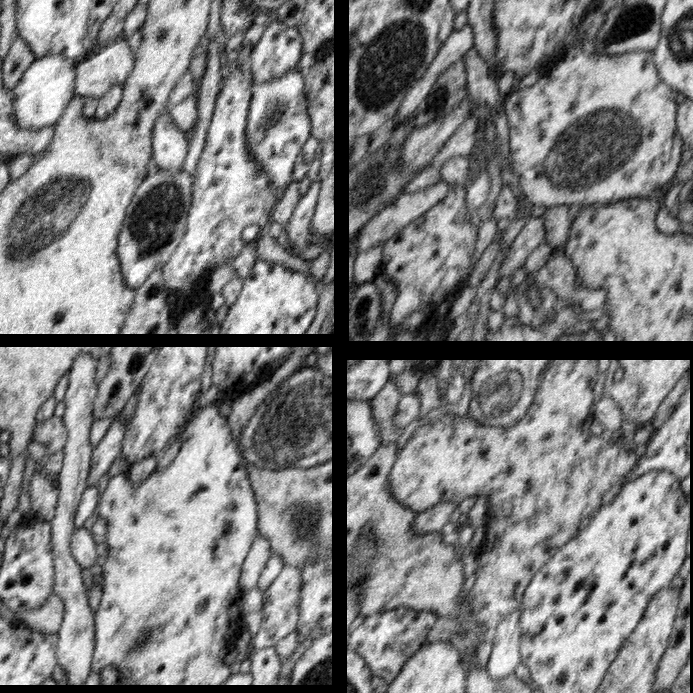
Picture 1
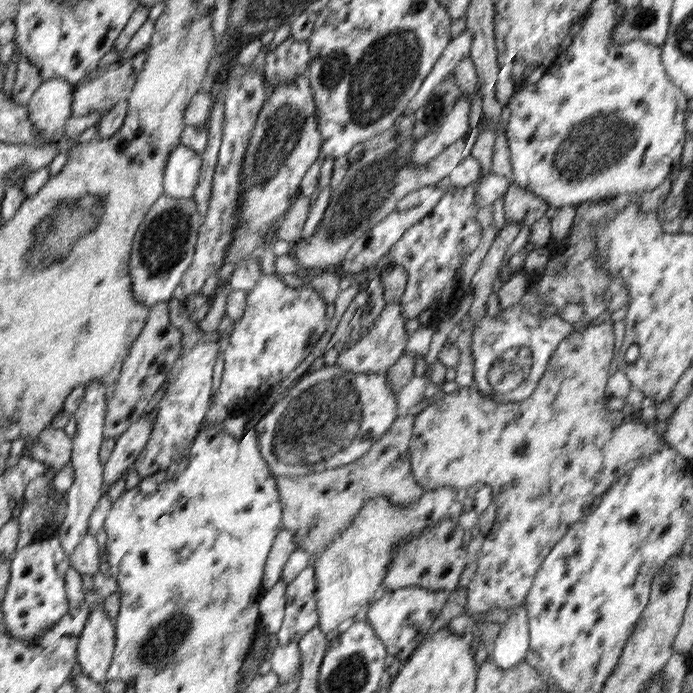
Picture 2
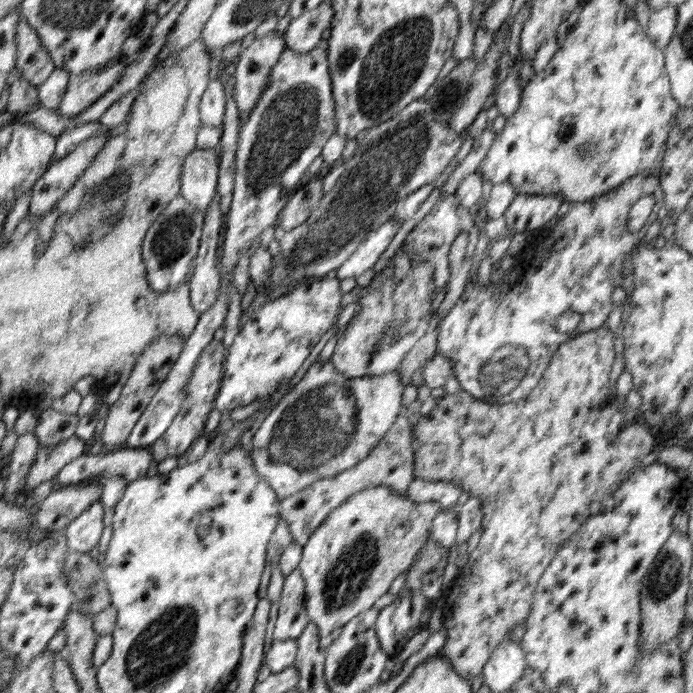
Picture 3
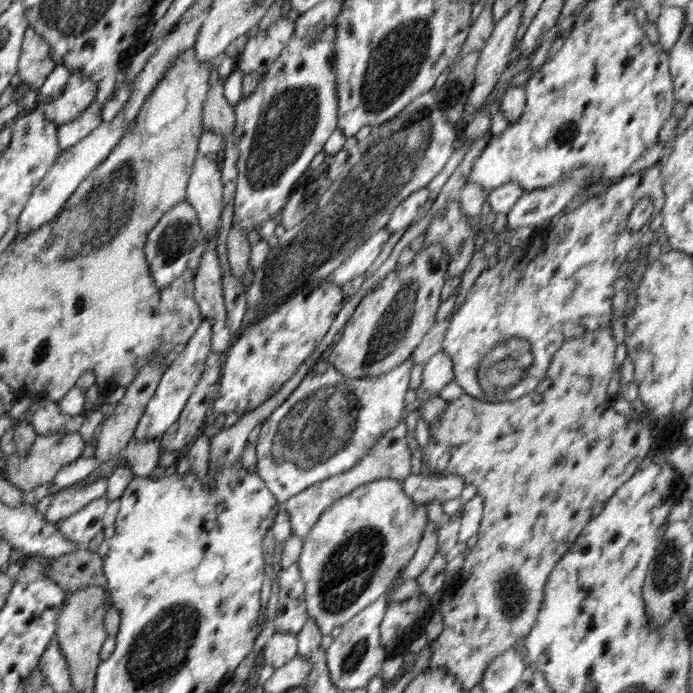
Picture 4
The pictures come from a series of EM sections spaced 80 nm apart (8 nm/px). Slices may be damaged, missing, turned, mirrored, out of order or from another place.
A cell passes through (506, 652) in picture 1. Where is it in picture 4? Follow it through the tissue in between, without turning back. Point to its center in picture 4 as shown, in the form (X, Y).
(504, 676)

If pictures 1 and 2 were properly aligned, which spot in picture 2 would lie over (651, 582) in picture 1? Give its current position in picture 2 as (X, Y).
(660, 561)

